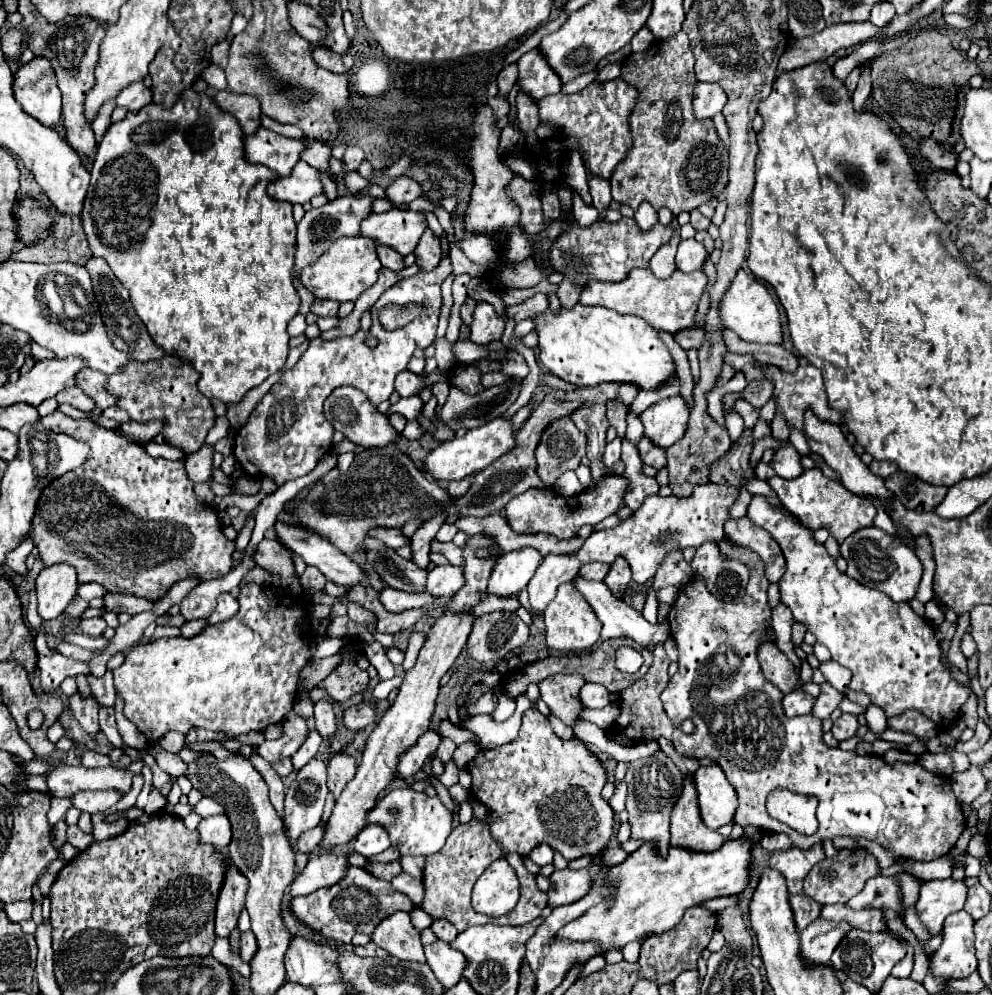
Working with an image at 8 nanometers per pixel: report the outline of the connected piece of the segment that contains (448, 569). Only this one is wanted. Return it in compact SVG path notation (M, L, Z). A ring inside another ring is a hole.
M436 566L428 572L428 580L426 580L426 592L434 598L440 600L448 600L454 592L460 590L460 586L464 584L462 572L458 566Z

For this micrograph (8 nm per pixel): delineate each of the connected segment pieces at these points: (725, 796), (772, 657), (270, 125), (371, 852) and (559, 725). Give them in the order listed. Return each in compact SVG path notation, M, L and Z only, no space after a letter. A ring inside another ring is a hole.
M718 764L700 766L694 776L694 786L698 792L698 806L702 822L710 830L718 830L720 826L732 822L736 810L736 792L726 780L724 770Z
M760 644L758 646L758 662L760 668L776 688L780 688L784 694L794 690L796 684L796 670L790 664L790 660L776 648L776 644Z
M262 114L262 126L288 138L302 139L305 137L302 130L297 126L286 126L286 124L280 124L280 122L276 122L276 120L268 120L268 116L264 116L264 114Z
M364 826L362 832L356 836L354 840L354 852L366 856L366 858L372 858L380 852L384 852L388 848L388 834L384 832L384 828L380 826Z
M553 714L549 717L549 722L554 730L554 733L562 738L562 740L570 740L574 737L572 728L565 725L560 719L555 717Z

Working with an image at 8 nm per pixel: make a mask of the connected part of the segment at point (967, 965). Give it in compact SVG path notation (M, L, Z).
M954 912L944 920L942 928L942 944L930 958L932 976L942 978L966 978L976 966L976 950L974 950L974 920L968 912Z

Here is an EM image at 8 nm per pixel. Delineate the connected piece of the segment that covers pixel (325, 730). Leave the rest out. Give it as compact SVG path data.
M318 700L314 704L314 718L316 718L316 730L322 738L332 738L336 730L336 716L332 712L332 704L328 700Z

